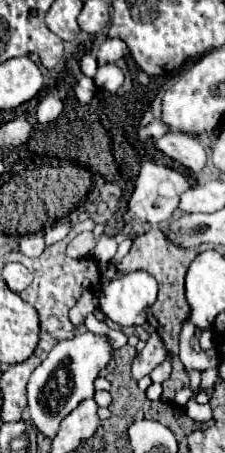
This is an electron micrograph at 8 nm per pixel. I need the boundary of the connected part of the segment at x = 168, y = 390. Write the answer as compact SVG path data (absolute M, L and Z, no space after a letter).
M155 228L155 230L149 230L147 234L143 234L143 236L133 238L133 246L131 246L129 254L123 258L121 264L117 264L117 272L145 270L145 272L153 274L157 284L159 284L159 296L157 296L157 302L151 308L153 318L149 318L149 324L157 330L157 334L161 336L161 340L165 344L165 350L171 354L173 370L171 370L171 376L163 382L163 396L161 396L161 400L165 400L165 402L171 402L181 388L189 386L189 376L187 376L185 366L179 360L179 346L177 344L179 344L181 326L189 318L189 304L185 300L185 272L187 272L187 266L193 262L193 258L199 252L201 252L201 248L183 250L179 246L171 246L171 242L167 242L167 238L163 238L163 230Z

